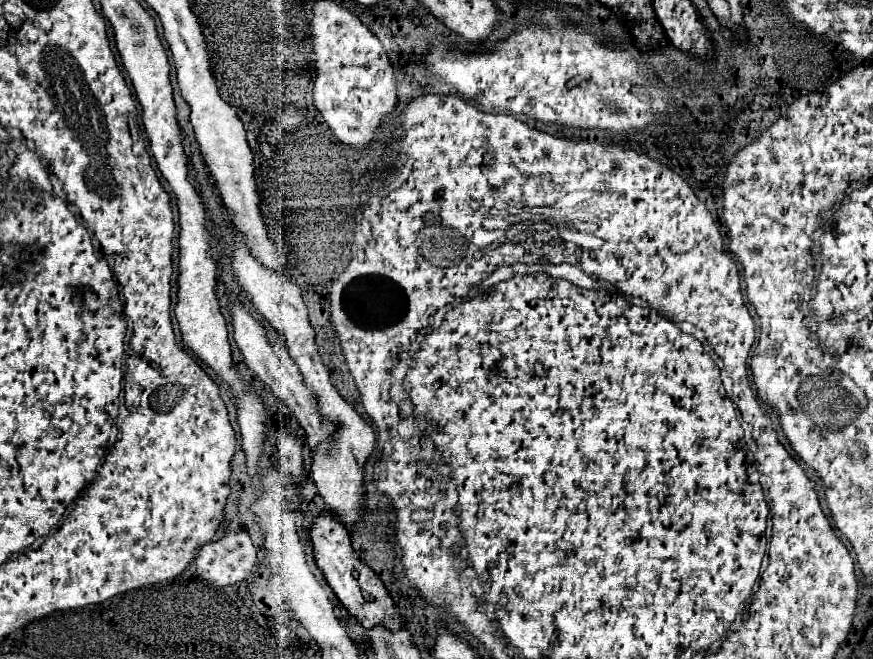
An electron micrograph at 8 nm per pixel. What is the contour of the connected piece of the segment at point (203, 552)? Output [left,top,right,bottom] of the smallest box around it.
[195,531,257,587]

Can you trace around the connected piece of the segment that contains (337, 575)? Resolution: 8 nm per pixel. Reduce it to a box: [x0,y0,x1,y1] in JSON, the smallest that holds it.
[311,513,405,631]

